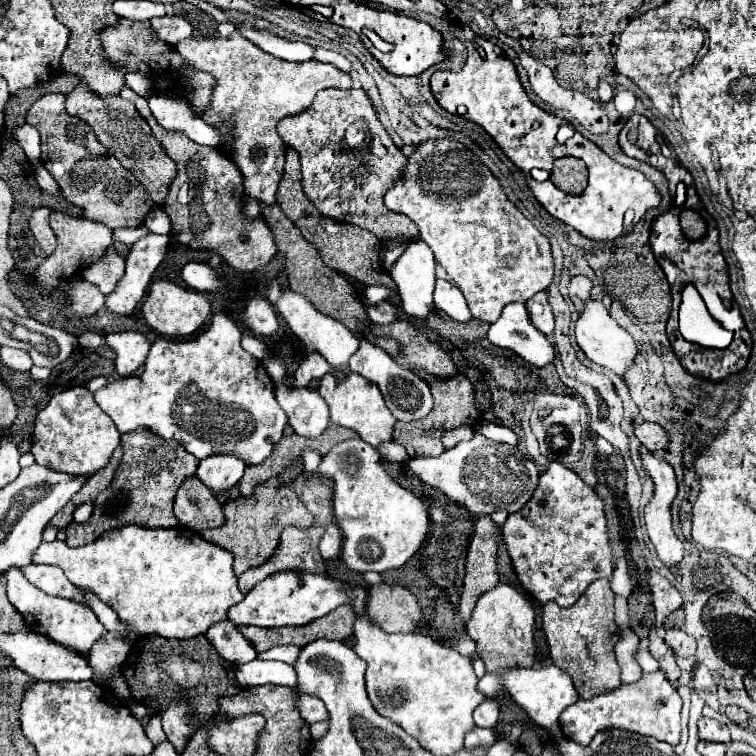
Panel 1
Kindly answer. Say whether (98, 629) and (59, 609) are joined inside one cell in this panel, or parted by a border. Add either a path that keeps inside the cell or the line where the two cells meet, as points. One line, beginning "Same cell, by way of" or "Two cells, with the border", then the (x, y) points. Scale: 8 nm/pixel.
Same cell, by way of (72, 628)

